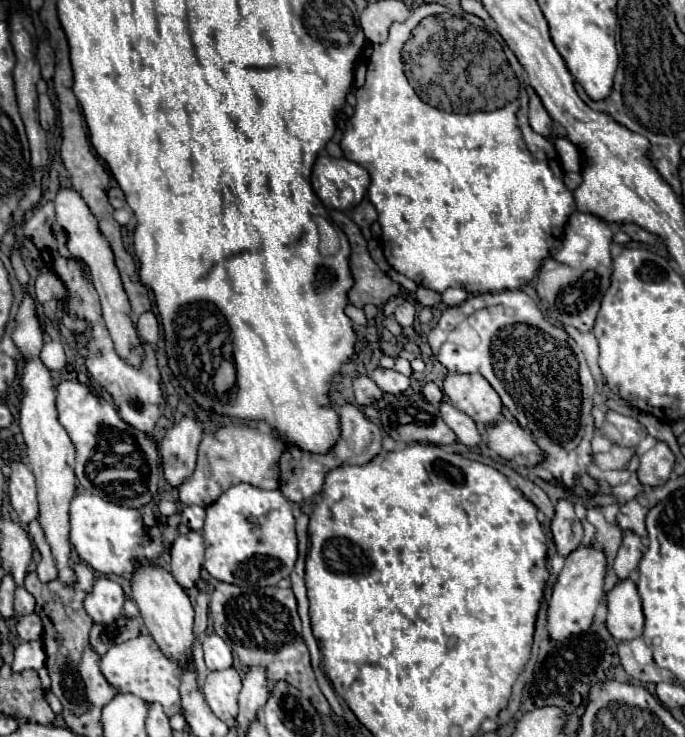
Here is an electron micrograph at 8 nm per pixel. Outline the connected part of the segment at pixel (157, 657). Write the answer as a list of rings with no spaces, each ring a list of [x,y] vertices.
[[[141,635],[133,641],[115,645],[109,649],[101,661],[99,661],[101,673],[105,675],[107,683],[117,691],[117,693],[133,693],[141,697],[147,703],[161,703],[165,709],[165,715],[181,713],[181,697],[179,697],[179,665],[173,665],[157,647],[157,643],[149,635]]]

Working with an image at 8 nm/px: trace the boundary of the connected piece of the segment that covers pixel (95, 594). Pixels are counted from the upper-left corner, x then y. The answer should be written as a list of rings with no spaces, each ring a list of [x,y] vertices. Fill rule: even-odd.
[[[99,577],[85,597],[85,611],[95,623],[109,623],[121,615],[123,601],[125,593],[121,585],[109,577]]]

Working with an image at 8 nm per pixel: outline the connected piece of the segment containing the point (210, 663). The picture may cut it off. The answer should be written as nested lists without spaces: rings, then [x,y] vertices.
[[[211,633],[203,639],[201,643],[203,653],[205,653],[205,665],[209,671],[219,671],[219,669],[229,669],[233,659],[231,659],[231,647],[217,635]]]

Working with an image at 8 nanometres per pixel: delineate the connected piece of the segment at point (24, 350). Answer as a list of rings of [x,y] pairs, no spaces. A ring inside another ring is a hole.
[[[29,291],[25,293],[19,305],[19,311],[15,315],[15,331],[11,339],[23,357],[21,381],[19,381],[21,391],[23,391],[19,425],[21,425],[25,445],[27,445],[27,459],[37,479],[37,497],[39,497],[39,509],[41,509],[39,521],[45,529],[47,543],[51,545],[53,557],[57,561],[59,579],[63,583],[73,583],[73,571],[71,571],[71,559],[69,559],[69,553],[71,553],[69,549],[69,503],[75,497],[75,473],[73,473],[75,447],[67,431],[57,421],[57,409],[55,409],[57,395],[55,395],[55,387],[51,381],[51,373],[39,359],[41,347],[43,347],[43,329],[37,317],[35,299],[31,297]]]

